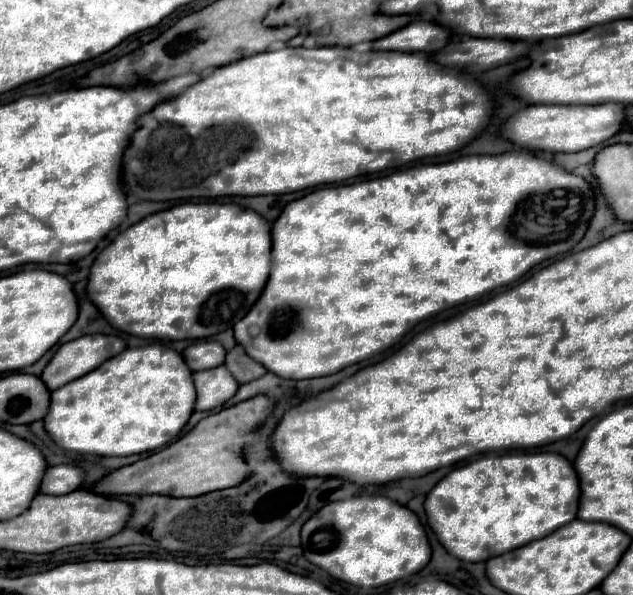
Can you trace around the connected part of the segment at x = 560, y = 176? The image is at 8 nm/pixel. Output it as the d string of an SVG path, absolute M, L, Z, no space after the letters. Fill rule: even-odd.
M525 149L505 151L501 155L469 155L447 163L415 165L385 177L365 179L351 185L315 189L313 193L285 205L283 213L273 223L273 261L269 281L261 295L263 299L259 299L251 307L251 311L239 323L235 323L235 337L253 359L257 359L261 365L265 365L267 371L279 377L311 379L333 375L343 367L371 359L387 351L389 347L397 345L417 323L433 319L445 309L477 301L497 287L505 287L519 281L531 267L539 265L541 261L571 251L583 239L593 213L595 213L595 193L589 181L565 171L553 161L535 157L531 151Z

